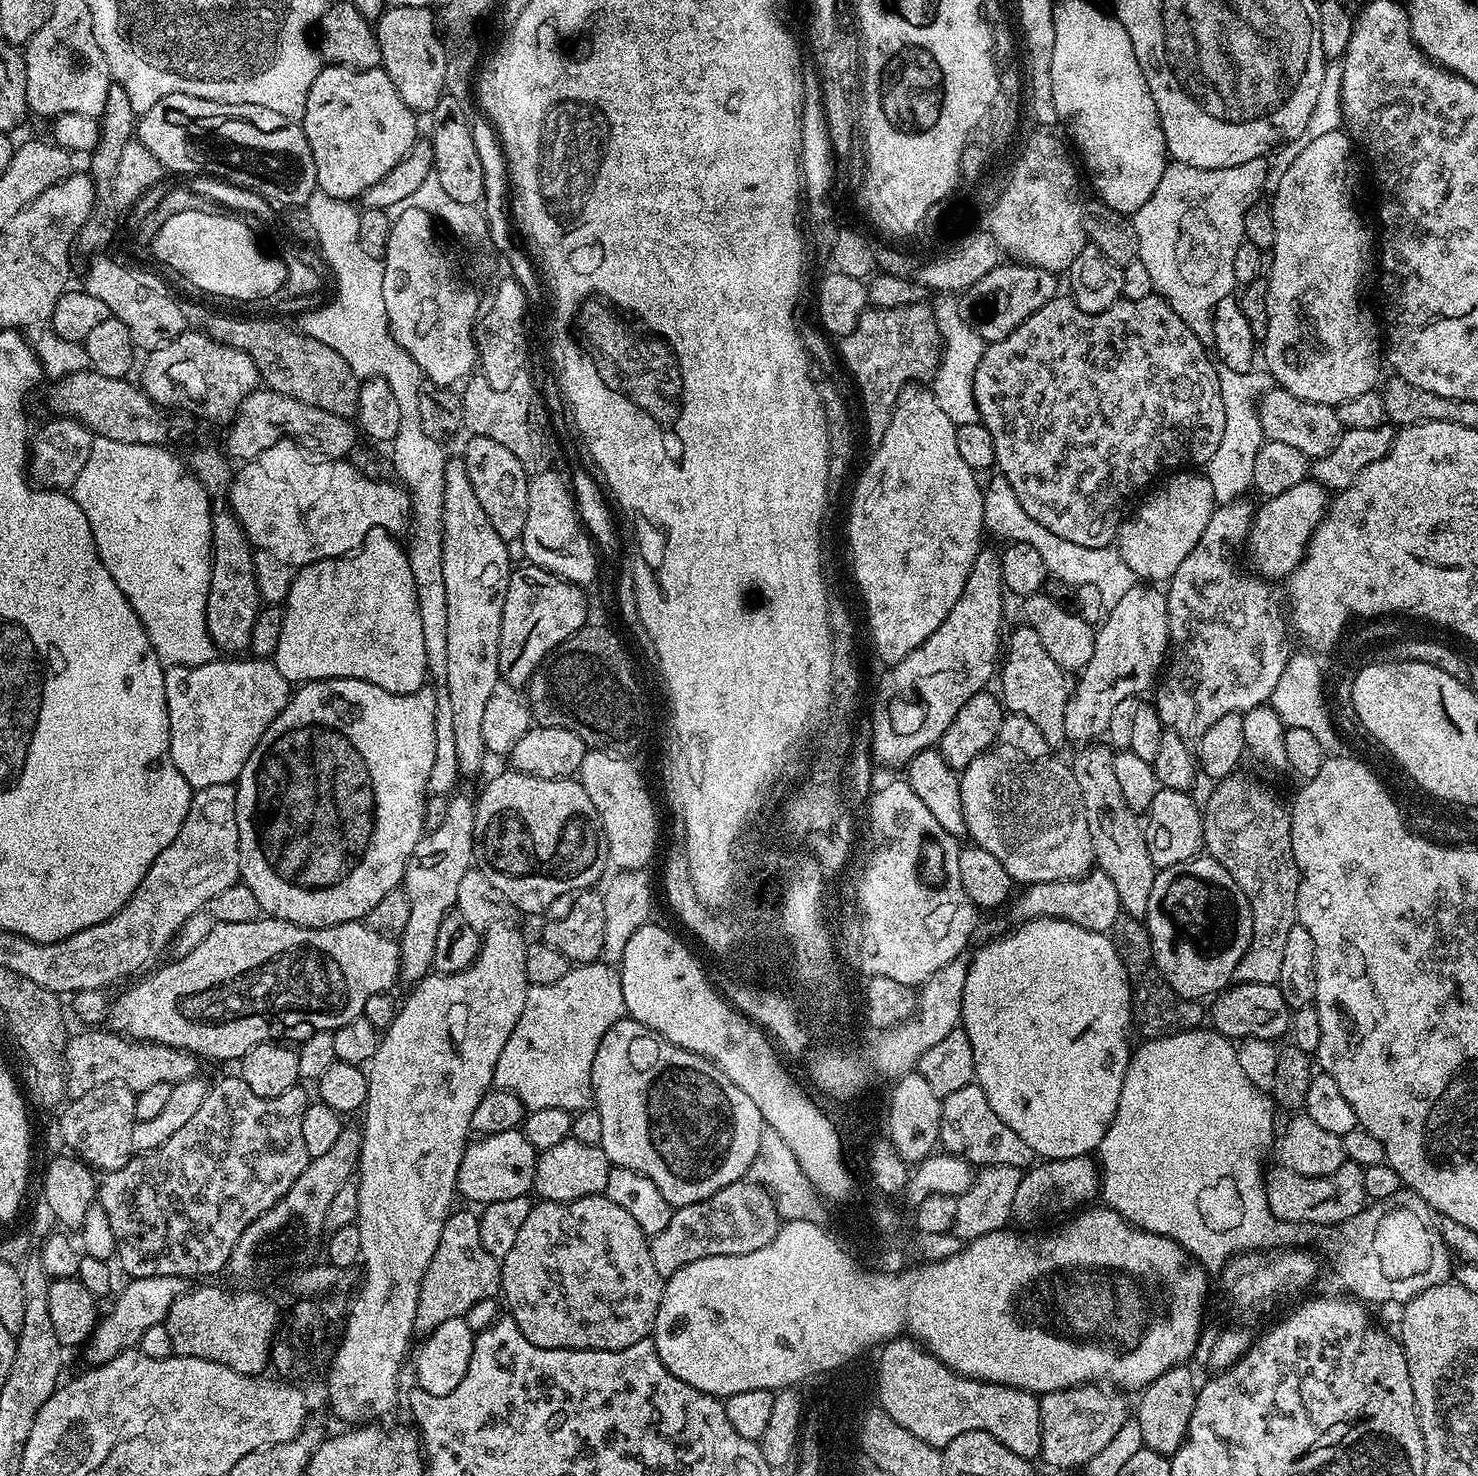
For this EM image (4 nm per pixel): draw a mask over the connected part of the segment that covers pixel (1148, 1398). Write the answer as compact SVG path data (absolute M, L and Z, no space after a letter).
M1188 1366L1166 1370L1144 1387L1139 1393L1140 1401L1134 1404L1134 1417L1142 1430L1143 1447L1170 1458L1184 1445L1197 1391L1198 1380L1192 1377Z

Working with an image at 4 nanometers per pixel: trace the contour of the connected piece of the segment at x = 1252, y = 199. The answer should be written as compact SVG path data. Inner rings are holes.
M1265 157L1250 158L1250 162L1242 162L1242 166L1230 166L1222 170L1202 170L1191 168L1185 164L1169 163L1164 169L1158 187L1146 203L1137 212L1131 213L1130 219L1134 230L1138 230L1138 259L1150 274L1152 291L1160 299L1166 301L1194 330L1194 334L1206 346L1212 343L1212 319L1216 313L1218 302L1232 296L1236 287L1234 278L1234 254L1238 246L1244 243L1244 219L1250 206L1261 199L1260 191L1268 180L1268 163Z

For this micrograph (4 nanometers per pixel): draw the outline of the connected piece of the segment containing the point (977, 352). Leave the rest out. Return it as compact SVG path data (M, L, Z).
M937 295L932 304L932 313L940 327L942 351L938 370L930 381L930 391L934 394L938 406L946 410L946 418L955 421L957 418L975 417L974 370L978 370L978 362L982 362L986 341L968 325L961 301L955 295Z

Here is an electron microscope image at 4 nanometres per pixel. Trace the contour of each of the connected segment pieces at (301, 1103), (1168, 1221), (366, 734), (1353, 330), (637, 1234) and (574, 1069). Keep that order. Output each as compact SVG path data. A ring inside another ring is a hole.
M232 1074L209 1087L206 1102L202 1102L200 1109L191 1116L190 1122L186 1122L186 1126L176 1131L168 1141L162 1142L158 1150L133 1155L121 1169L103 1173L98 1184L98 1207L106 1210L106 1218L110 1218L110 1230L114 1230L116 1243L115 1259L120 1260L121 1266L124 1267L125 1277L182 1276L193 1278L192 1276L208 1276L211 1272L216 1272L219 1268L223 1269L227 1265L230 1254L238 1238L242 1238L246 1226L250 1226L250 1222L254 1222L262 1213L270 1210L270 1206L278 1203L288 1193L290 1186L294 1186L298 1174L306 1170L310 1157L306 1150L306 1142L302 1138L302 1114L306 1114L310 1097L303 1092L302 1088L297 1086L274 1098L262 1098L262 1094L254 1094L254 1090L250 1090L250 1086L246 1086L246 1082L241 1080L239 1075Z
M1193 1030L1191 1032L1179 1032L1173 1036L1157 1036L1155 1038L1148 1038L1143 1041L1144 1045L1139 1049L1138 1047L1133 1051L1132 1058L1128 1062L1128 1068L1125 1070L1124 1081L1122 1082L1122 1094L1118 1098L1118 1110L1114 1114L1114 1122L1110 1126L1110 1130L1106 1130L1106 1134L1102 1138L1100 1147L1098 1149L1098 1165L1099 1170L1102 1173L1102 1200L1107 1207L1112 1208L1120 1216L1123 1216L1125 1220L1130 1224L1136 1225L1141 1228L1144 1232L1153 1232L1159 1236L1165 1236L1170 1238L1174 1242L1178 1242L1180 1245L1188 1251L1188 1255L1194 1260L1203 1264L1205 1269L1213 1270L1212 1268L1223 1269L1225 1265L1229 1263L1233 1258L1241 1254L1256 1254L1261 1250L1280 1250L1285 1246L1304 1246L1308 1240L1308 1236L1303 1227L1298 1224L1291 1224L1285 1220L1280 1220L1270 1210L1270 1206L1266 1202L1266 1190L1264 1189L1264 1177L1266 1175L1265 1165L1260 1165L1260 1155L1267 1150L1268 1147L1273 1147L1274 1137L1271 1132L1271 1116L1274 1109L1274 1101L1271 1095L1265 1094L1260 1089L1254 1087L1250 1082L1250 1078L1246 1078L1246 1074L1242 1074L1242 1066L1238 1066L1238 1054L1236 1053L1237 1045L1233 1041L1229 1040L1226 1036L1221 1036L1219 1032L1215 1030Z
M310 680L299 685L300 688L291 693L288 698L288 704L282 710L282 714L278 714L278 718L274 718L274 722L270 722L270 726L266 730L266 734L262 734L262 738L258 742L258 746L254 746L254 750L250 754L250 758L246 758L246 766L242 766L242 774L240 779L235 781L236 785L236 821L238 822L238 850L240 851L240 880L248 889L254 893L254 898L258 898L258 906L261 913L265 917L275 918L277 920L285 920L291 924L297 924L303 928L329 928L335 924L351 924L360 922L367 917L369 912L374 910L374 906L378 906L378 902L382 902L382 898L386 898L386 894L390 894L390 890L401 887L404 879L404 871L408 865L410 854L414 854L414 846L418 846L420 837L424 835L424 802L429 795L428 779L430 778L430 770L433 756L433 719L434 711L428 704L424 704L423 695L411 692L405 696L392 696L390 690L382 690L382 686L374 686L365 680Z
M1341 130L1330 134L1321 134L1310 142L1310 146L1299 149L1296 157L1288 164L1288 169L1280 176L1276 184L1276 193L1270 199L1270 207L1274 214L1274 246L1270 250L1270 263L1266 268L1268 281L1268 329L1262 338L1262 356L1268 359L1266 365L1273 381L1285 388L1290 394L1302 398L1306 402L1331 404L1333 406L1346 402L1350 398L1358 398L1358 394L1366 394L1377 387L1380 376L1380 360L1382 364L1382 328L1376 325L1376 316L1372 313L1372 304L1367 300L1368 292L1364 289L1364 279L1368 276L1368 267L1372 264L1372 232L1360 214L1359 198L1356 197L1356 164L1352 161L1354 141L1347 131Z
M603 1194L578 1198L570 1202L540 1200L533 1203L526 1222L522 1222L522 1230L518 1230L518 1239L515 1240L514 1247L510 1254L504 1256L500 1265L500 1292L505 1302L512 1307L510 1309L512 1320L518 1326L518 1330L522 1330L522 1334L526 1334L526 1338L539 1348L573 1348L579 1352L589 1348L595 1352L613 1352L626 1346L634 1346L634 1342L639 1340L649 1339L656 1326L664 1282L665 1277L660 1276L658 1270L654 1270L654 1258L650 1258L650 1240L645 1236L642 1226L638 1226L638 1222L634 1222L634 1218L630 1218L630 1214L626 1214L626 1210L618 1206L618 1202Z
M577 964L569 967L565 977L558 982L531 985L526 994L526 1006L522 1006L522 1018L518 1018L514 1034L510 1034L506 1046L502 1046L502 1054L498 1054L493 1085L517 1096L525 1109L533 1112L561 1108L576 1114L587 1109L592 1100L592 1067L598 1042L602 1042L602 1034L606 1034L614 1022L625 1019L625 1016L620 974L610 964Z

